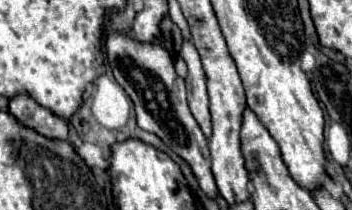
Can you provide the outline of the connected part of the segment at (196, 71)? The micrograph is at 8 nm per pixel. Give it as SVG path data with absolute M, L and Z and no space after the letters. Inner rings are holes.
M183 41L179 55L185 59L189 75L185 79L187 83L187 101L193 117L197 119L199 127L203 129L205 137L211 137L211 115L209 115L209 97L205 87L205 71L199 59L199 53L191 41Z

